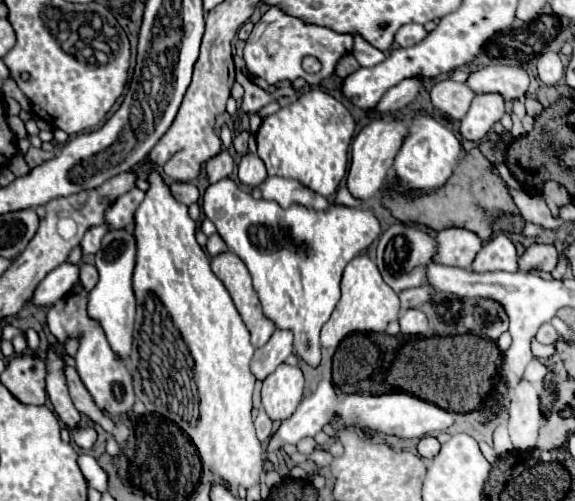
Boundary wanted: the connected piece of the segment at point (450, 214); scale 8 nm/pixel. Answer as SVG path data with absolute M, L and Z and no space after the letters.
M474 146L458 164L458 168L454 170L454 174L450 176L450 180L446 182L446 186L442 190L436 190L430 196L422 196L422 198L414 198L408 200L400 194L388 192L382 198L382 204L392 212L392 216L400 222L418 222L418 224L426 224L432 230L444 230L444 228L452 228L452 226L460 226L466 230L472 230L474 234L480 236L482 242L486 242L492 236L492 222L494 218L502 216L502 214L518 214L518 206L514 204L508 186L504 184L504 180L494 172L494 166L490 164L490 160L478 150L478 146Z

